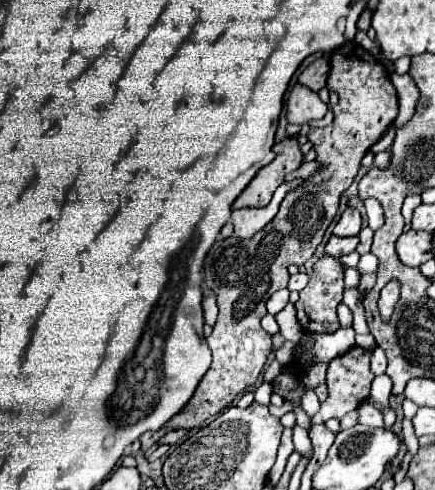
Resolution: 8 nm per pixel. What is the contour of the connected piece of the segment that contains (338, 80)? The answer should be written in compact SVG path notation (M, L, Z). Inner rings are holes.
M348 42L330 54L330 76L326 88L336 92L340 98L340 102L332 108L334 122L326 128L312 128L308 134L308 140L318 154L316 160L322 162L324 170L308 178L302 188L290 192L266 228L250 240L240 240L238 236L218 240L204 260L204 282L216 292L220 308L218 322L206 338L212 350L212 366L206 372L206 378L198 384L194 398L190 398L190 406L186 406L174 422L168 422L162 432L202 426L204 420L220 414L240 392L258 380L272 348L270 334L266 334L260 326L260 318L266 314L268 298L276 290L286 288L286 268L290 264L304 264L312 258L326 228L338 212L340 194L354 182L360 170L360 160L384 136L398 116L398 96L388 72L356 42Z

